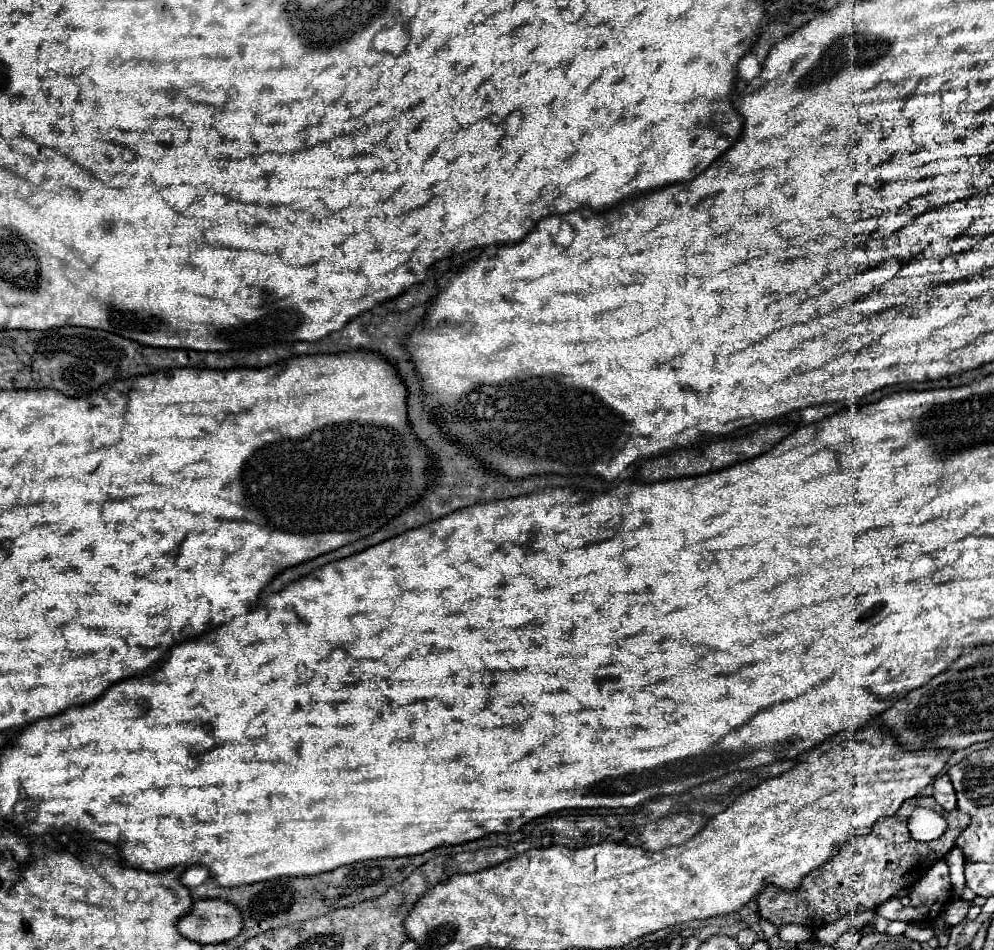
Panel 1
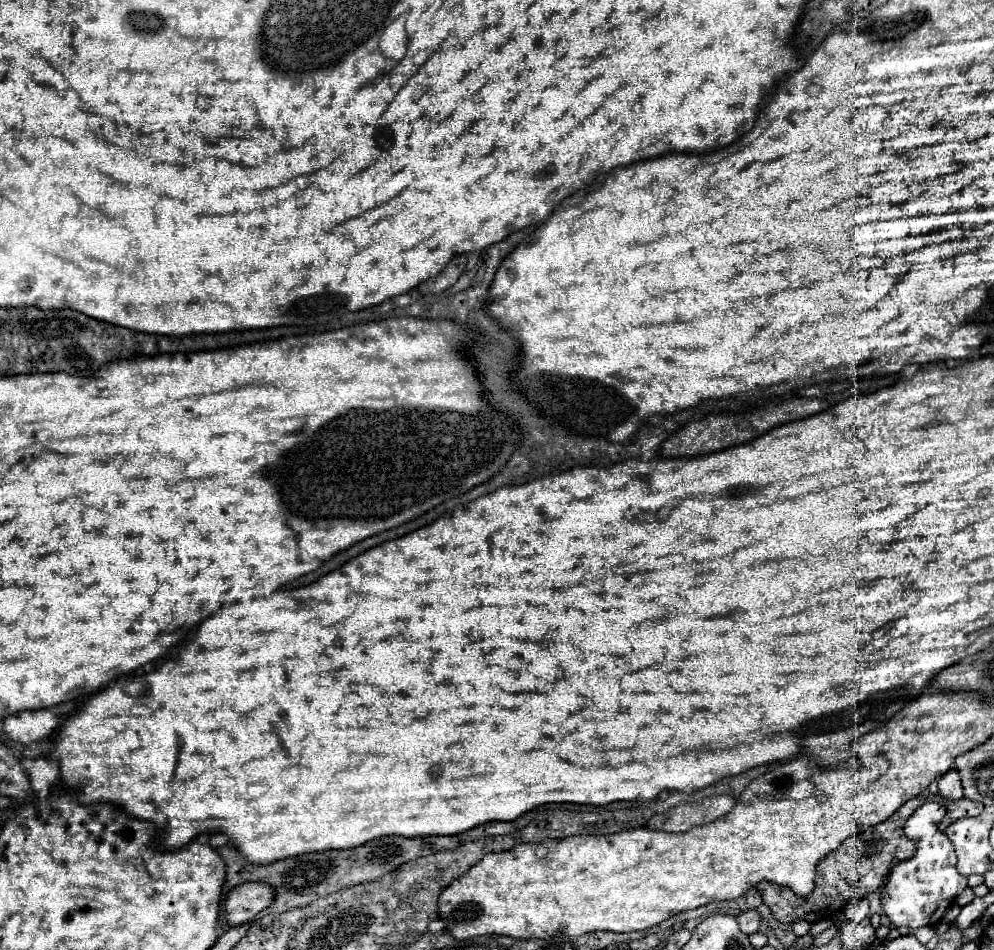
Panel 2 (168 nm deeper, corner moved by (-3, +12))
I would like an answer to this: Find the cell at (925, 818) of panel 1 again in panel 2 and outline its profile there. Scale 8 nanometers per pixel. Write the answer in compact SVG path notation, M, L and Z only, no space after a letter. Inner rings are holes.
M926 802L906 820L904 834L908 838L914 838L916 854L890 870L890 878L886 880L880 898L882 912L896 928L906 926L914 930L920 926L940 924L944 912L954 904L958 894L968 888L968 878L962 876L956 868L958 858L954 854L952 842L944 832L938 830L938 822L944 818L944 814L944 806L936 802Z

